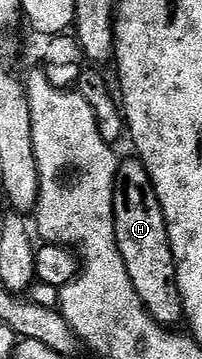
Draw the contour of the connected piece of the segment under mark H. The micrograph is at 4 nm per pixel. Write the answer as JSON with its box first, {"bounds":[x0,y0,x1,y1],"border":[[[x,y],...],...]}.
{"bounds":[115,159,184,327],"border":[[[132,159],[120,160],[119,170],[115,176],[115,234],[121,259],[125,259],[125,271],[133,279],[133,287],[146,307],[147,314],[158,325],[175,327],[184,320],[183,300],[177,283],[177,267],[173,259],[173,247],[169,243],[169,231],[157,191],[151,185],[149,171],[142,161]]]}

